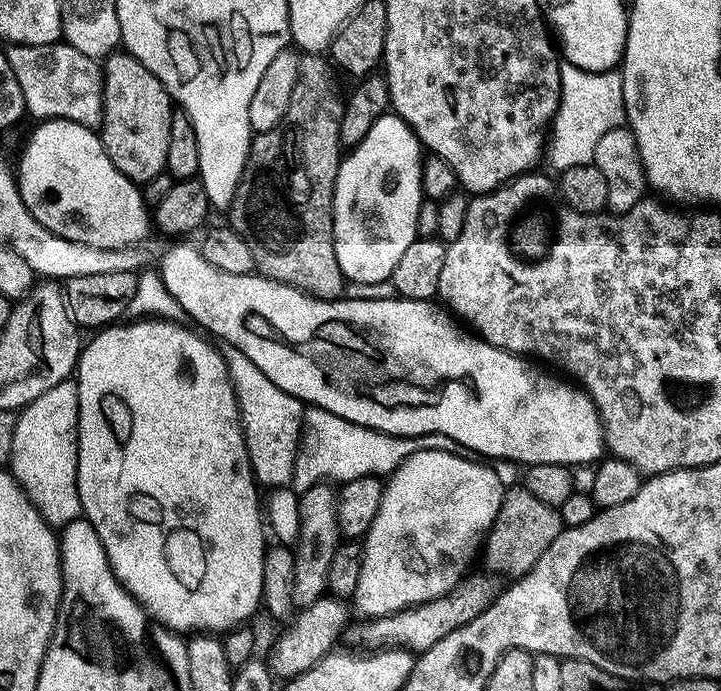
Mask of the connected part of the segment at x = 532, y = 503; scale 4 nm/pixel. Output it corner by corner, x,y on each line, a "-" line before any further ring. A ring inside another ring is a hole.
523,485
505,489
503,506
496,516
486,541
486,556
492,566
522,566
529,568
538,560
550,546
550,542
558,538
564,529
563,513
548,504
541,502
534,494
523,488

